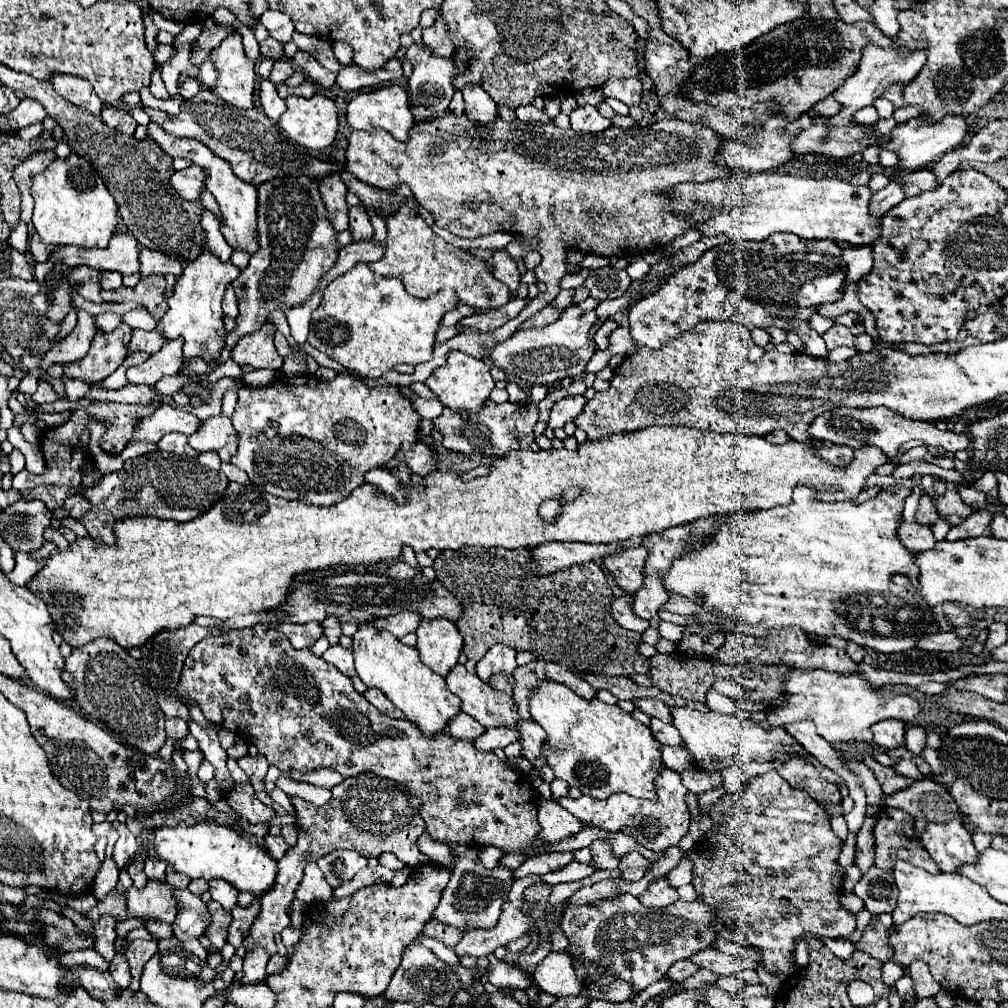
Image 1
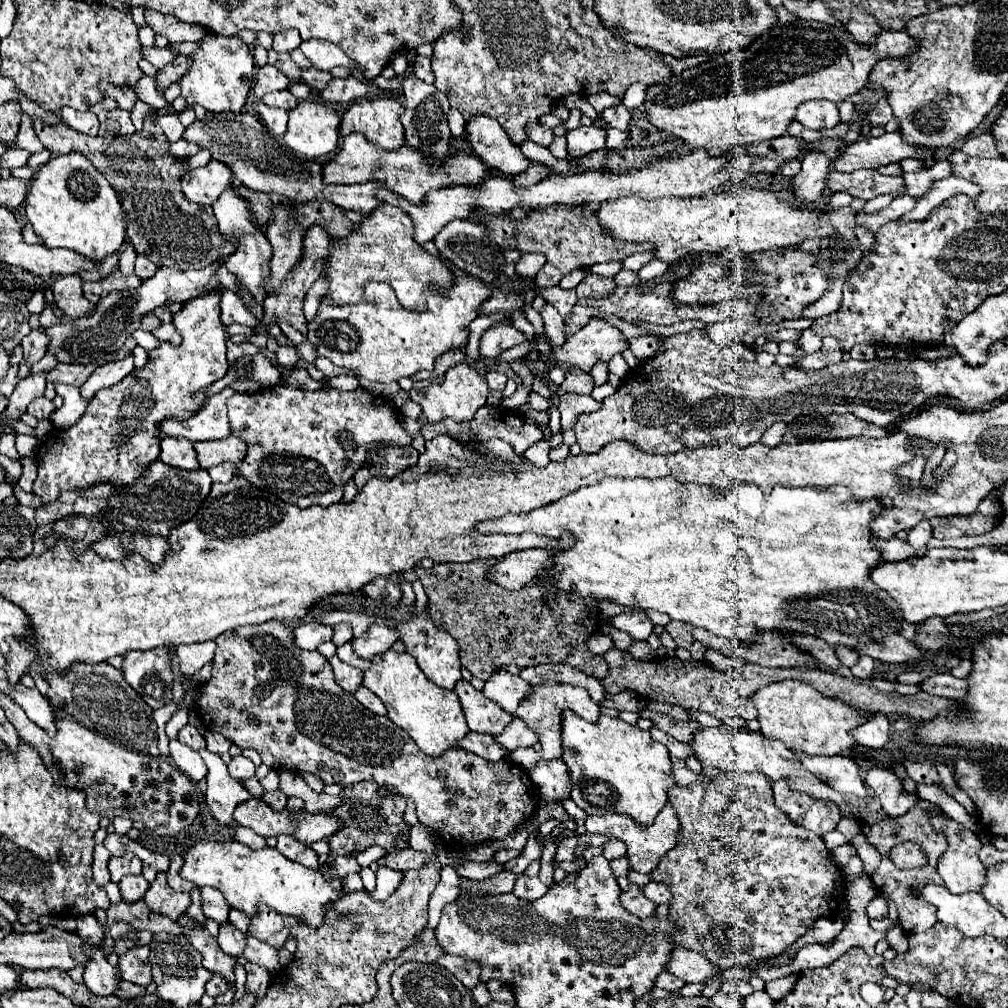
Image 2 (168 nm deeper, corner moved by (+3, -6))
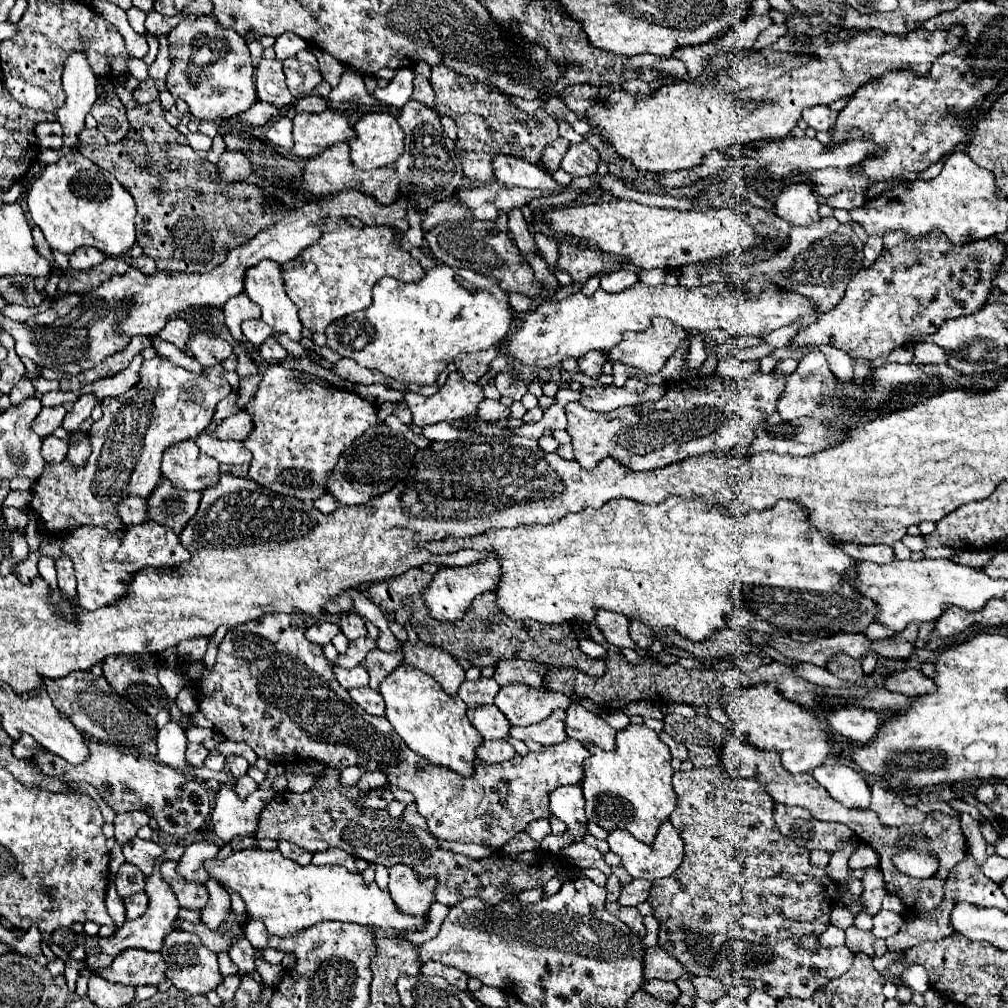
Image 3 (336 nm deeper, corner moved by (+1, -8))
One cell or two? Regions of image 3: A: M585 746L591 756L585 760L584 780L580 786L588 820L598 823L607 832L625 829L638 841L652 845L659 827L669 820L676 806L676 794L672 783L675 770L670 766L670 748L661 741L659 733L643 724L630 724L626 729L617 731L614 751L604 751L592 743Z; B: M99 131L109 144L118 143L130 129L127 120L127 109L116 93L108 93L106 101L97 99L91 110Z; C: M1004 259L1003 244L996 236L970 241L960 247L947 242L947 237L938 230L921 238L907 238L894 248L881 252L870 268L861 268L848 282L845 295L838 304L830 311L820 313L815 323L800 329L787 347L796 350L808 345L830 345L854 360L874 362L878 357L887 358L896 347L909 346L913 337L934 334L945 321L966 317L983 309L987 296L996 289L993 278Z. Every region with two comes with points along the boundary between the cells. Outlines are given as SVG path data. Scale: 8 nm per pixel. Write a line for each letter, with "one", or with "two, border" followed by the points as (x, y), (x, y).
A: one
B: one
C: one

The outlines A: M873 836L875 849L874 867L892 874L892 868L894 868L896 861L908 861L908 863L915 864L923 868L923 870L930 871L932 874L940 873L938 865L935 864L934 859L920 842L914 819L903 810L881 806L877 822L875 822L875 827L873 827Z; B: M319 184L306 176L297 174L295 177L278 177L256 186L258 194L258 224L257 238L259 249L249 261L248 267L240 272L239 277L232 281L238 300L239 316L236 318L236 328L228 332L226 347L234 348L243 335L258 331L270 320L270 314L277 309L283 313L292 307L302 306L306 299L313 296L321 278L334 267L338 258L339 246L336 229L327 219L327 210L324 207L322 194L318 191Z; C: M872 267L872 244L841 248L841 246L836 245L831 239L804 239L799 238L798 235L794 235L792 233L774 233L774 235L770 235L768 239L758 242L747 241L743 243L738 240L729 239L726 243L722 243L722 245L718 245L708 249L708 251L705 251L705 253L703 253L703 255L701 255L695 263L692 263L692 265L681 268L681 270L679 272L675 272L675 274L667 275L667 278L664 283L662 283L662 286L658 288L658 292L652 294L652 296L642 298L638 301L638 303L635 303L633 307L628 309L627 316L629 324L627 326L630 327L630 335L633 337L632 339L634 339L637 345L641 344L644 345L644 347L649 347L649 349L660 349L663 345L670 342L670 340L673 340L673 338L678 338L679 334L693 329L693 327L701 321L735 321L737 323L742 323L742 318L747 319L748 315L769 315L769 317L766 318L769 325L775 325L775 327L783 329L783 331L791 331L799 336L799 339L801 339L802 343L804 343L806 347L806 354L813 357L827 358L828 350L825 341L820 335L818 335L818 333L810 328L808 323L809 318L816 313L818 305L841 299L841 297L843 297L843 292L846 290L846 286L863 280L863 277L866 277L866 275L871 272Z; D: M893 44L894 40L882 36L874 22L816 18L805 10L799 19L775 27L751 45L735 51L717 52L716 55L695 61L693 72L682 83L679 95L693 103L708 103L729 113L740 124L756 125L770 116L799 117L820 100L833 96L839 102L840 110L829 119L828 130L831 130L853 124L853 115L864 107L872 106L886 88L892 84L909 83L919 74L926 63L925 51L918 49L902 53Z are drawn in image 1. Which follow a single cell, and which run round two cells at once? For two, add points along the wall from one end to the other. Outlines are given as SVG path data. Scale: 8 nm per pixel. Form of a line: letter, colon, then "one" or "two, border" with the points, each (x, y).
A: one
B: one
C: two, border (842, 248), (841, 258), (846, 267), (845, 282), (847, 284)
D: two, border (892, 45), (882, 47), (869, 42), (861, 50), (861, 56), (856, 69), (832, 95)

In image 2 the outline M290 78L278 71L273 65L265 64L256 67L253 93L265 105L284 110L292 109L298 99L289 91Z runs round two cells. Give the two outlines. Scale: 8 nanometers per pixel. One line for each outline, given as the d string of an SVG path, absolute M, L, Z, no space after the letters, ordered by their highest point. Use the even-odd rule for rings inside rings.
M265 64L256 67L253 93L261 100L264 95L271 91L283 91L291 85L290 78L278 71L273 65Z
M289 89L283 91L271 91L264 95L261 100L265 105L284 110L292 109L293 106L297 105L299 102L298 99L290 93Z

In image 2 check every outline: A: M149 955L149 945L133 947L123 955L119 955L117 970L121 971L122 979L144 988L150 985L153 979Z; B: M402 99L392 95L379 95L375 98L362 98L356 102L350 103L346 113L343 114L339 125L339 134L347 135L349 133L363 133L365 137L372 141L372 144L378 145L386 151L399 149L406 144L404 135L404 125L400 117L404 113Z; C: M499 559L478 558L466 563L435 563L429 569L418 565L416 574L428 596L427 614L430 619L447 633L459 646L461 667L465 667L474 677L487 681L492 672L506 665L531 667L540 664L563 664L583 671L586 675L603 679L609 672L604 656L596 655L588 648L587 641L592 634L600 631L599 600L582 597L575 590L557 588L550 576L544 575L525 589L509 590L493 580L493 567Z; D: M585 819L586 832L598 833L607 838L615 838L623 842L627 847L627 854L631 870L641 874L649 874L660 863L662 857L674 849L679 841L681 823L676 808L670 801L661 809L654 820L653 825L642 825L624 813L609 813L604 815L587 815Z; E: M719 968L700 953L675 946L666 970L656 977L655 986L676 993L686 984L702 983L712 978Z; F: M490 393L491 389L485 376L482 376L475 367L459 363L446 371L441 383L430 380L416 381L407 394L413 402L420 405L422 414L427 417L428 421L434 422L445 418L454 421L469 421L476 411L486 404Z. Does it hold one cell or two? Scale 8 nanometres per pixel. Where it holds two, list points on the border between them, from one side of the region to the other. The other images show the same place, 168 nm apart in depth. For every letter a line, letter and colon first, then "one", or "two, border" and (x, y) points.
A: one
B: one
C: one
D: one
E: two, border (665, 970), (679, 976), (684, 983)
F: one

